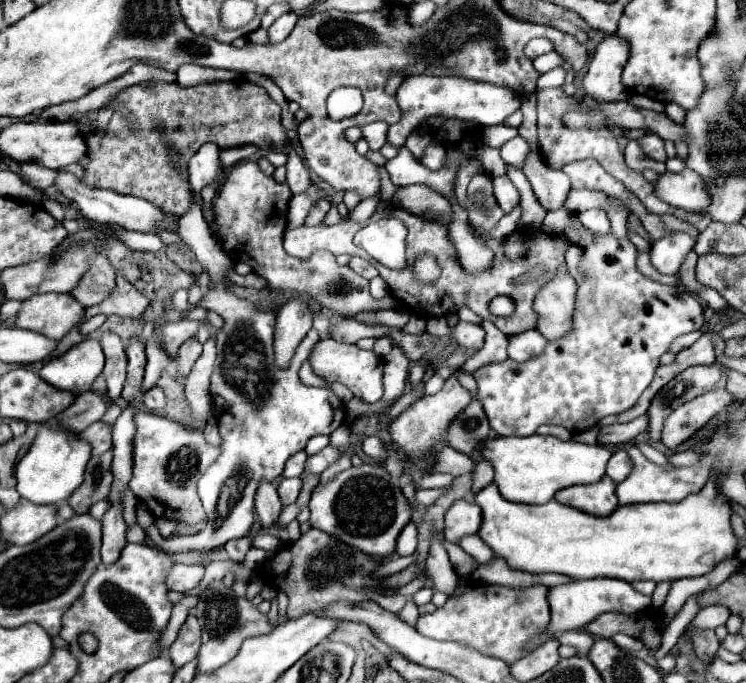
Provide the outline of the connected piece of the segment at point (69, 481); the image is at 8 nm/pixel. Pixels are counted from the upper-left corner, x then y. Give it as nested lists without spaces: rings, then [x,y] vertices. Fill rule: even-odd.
[[[41,427],[37,439],[33,441],[33,449],[29,449],[29,453],[17,463],[15,477],[19,495],[35,505],[59,505],[61,501],[67,501],[69,495],[83,483],[89,457],[89,445],[81,443],[77,435],[61,429]]]

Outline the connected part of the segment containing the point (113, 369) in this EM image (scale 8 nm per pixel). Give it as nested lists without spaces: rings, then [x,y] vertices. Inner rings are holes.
[[[105,331],[101,335],[101,347],[105,353],[105,369],[103,375],[107,379],[107,387],[109,387],[109,397],[113,401],[119,399],[121,389],[123,389],[123,381],[125,381],[125,367],[127,367],[127,355],[125,355],[125,347],[121,343],[121,337]]]

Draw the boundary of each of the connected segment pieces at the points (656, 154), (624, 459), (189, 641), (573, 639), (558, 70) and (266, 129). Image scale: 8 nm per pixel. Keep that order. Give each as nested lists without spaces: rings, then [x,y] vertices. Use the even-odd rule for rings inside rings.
[[[645,133],[643,137],[637,139],[637,143],[639,143],[641,151],[643,151],[647,157],[651,157],[651,159],[655,159],[655,161],[665,161],[665,159],[667,159],[665,149],[663,149],[663,139],[661,139],[659,135],[655,135],[655,133]]]
[[[617,449],[609,463],[607,463],[607,477],[613,479],[615,483],[621,483],[631,471],[631,461],[629,461],[629,455],[625,449]]]
[[[193,615],[187,617],[175,643],[169,647],[169,659],[175,667],[183,667],[187,661],[195,659],[201,645],[201,627]]]
[[[567,631],[567,633],[563,633],[561,637],[559,637],[559,643],[563,643],[563,645],[571,645],[571,647],[575,647],[577,649],[577,657],[587,657],[589,655],[589,651],[591,651],[591,647],[593,647],[593,635],[589,635],[587,631]]]
[[[555,67],[547,73],[543,73],[537,81],[537,89],[543,89],[543,87],[561,87],[565,83],[565,69],[563,67]]]
[[[245,79],[227,81],[221,85],[195,85],[195,87],[179,87],[177,83],[165,83],[165,81],[147,81],[139,85],[131,85],[115,95],[105,107],[99,111],[87,111],[81,113],[77,119],[73,119],[81,135],[87,143],[87,157],[89,163],[85,165],[85,177],[83,183],[87,187],[97,189],[111,189],[119,195],[133,195],[141,197],[161,211],[183,217],[189,207],[193,205],[193,195],[187,183],[187,167],[191,155],[207,141],[219,145],[221,149],[231,147],[243,147],[243,145],[255,145],[259,149],[271,149],[281,147],[285,143],[285,129],[281,125],[281,107],[267,95],[263,87],[257,87]],[[169,149],[177,149],[177,167],[173,159],[169,159]]]

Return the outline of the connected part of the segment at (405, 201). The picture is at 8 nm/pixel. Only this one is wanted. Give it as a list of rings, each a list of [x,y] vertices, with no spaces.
[[[409,185],[405,189],[397,189],[391,203],[395,207],[411,211],[417,217],[435,221],[445,229],[449,229],[449,225],[453,221],[451,203],[425,185]]]

